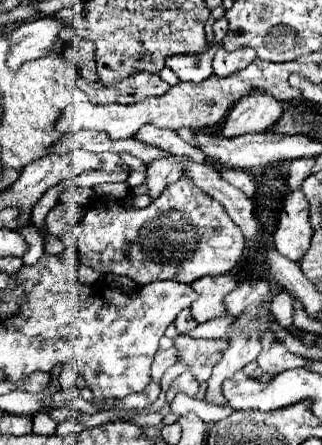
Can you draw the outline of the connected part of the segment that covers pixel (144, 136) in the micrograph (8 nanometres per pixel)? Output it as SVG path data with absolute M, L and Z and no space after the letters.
M145 124L141 130L137 130L137 134L133 138L143 140L149 146L157 146L159 150L167 150L171 154L187 154L187 156L195 158L195 162L205 160L205 154L199 148L193 148L187 142L183 142L177 136L177 132L167 130L167 128L159 128L155 124Z

